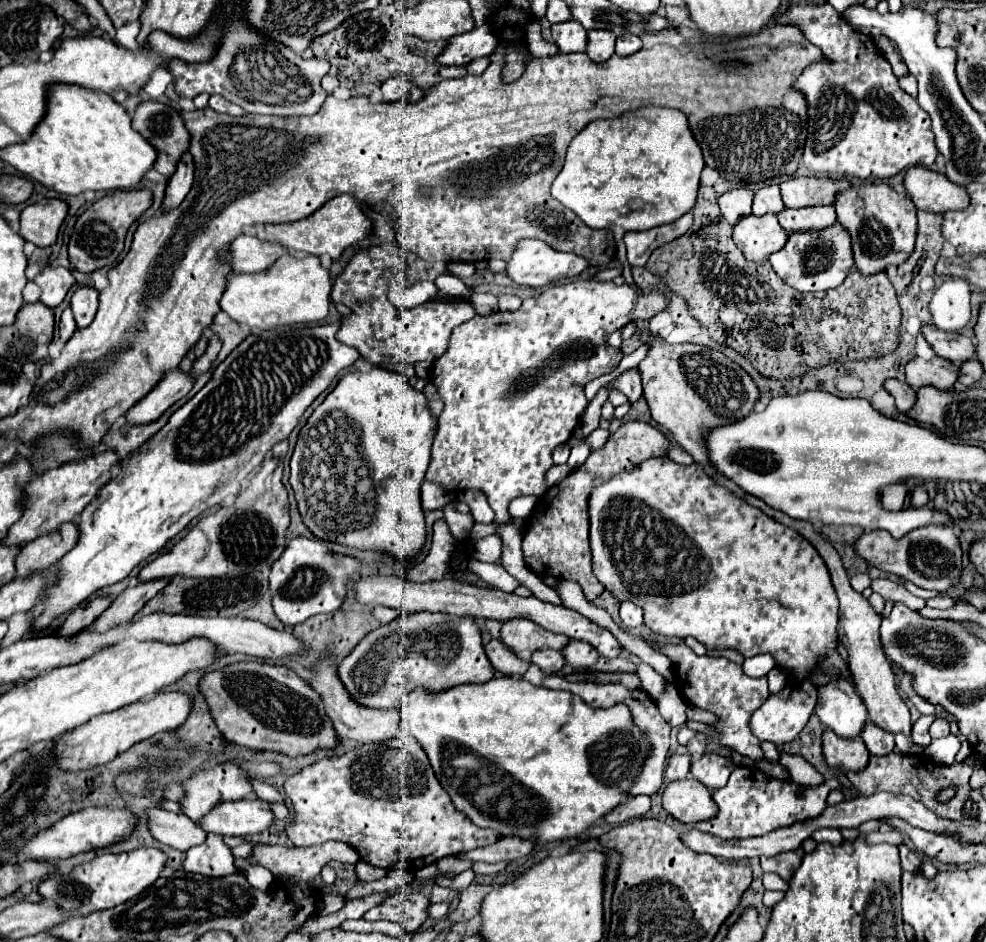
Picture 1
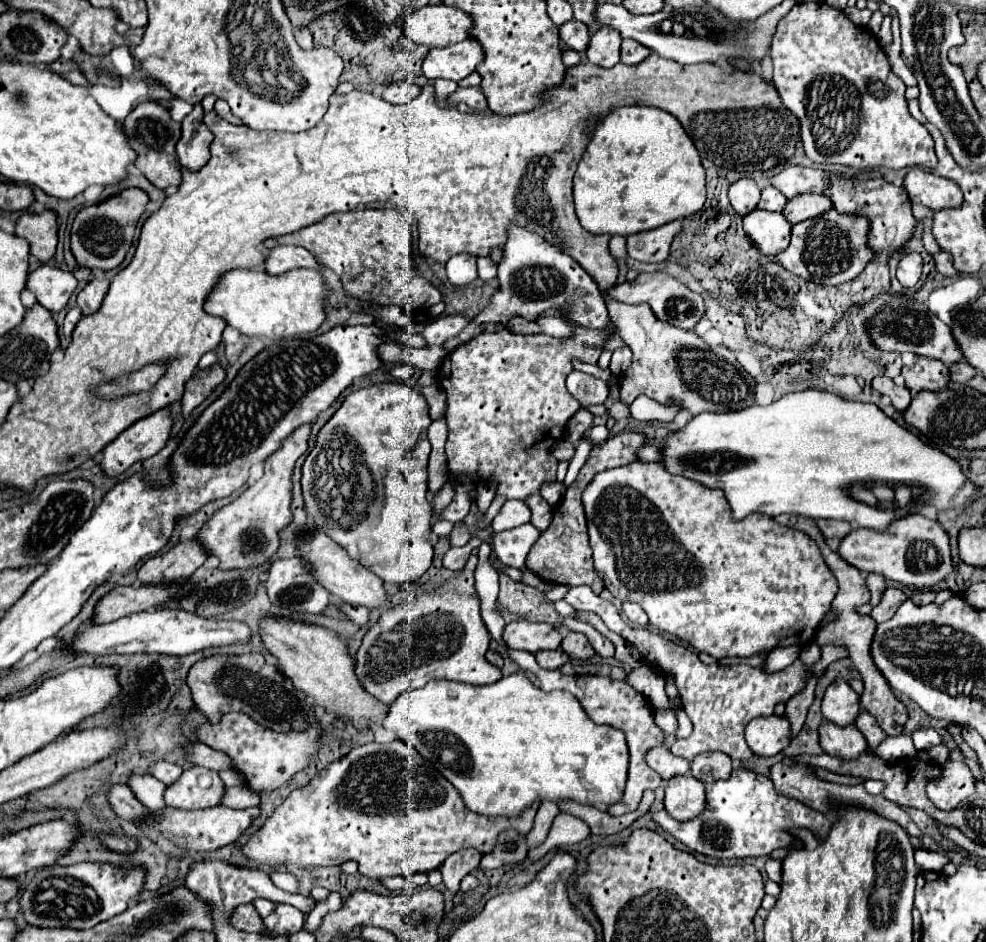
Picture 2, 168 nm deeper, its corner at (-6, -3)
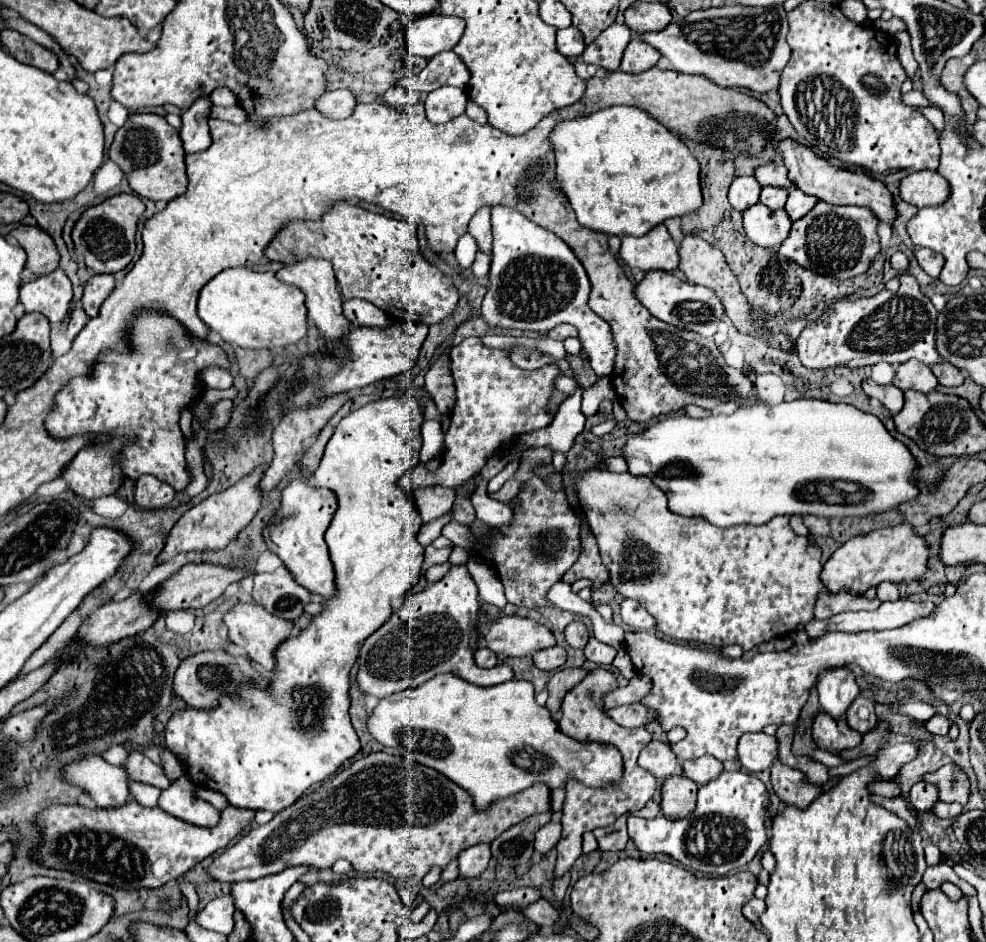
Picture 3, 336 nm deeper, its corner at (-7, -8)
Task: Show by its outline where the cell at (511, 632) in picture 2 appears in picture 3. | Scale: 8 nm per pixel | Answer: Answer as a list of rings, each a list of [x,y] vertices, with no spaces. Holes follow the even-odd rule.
[[[503,615],[501,619],[491,623],[485,643],[493,653],[503,653],[509,657],[525,657],[541,649],[553,647],[555,637],[545,625],[539,625],[531,619]]]

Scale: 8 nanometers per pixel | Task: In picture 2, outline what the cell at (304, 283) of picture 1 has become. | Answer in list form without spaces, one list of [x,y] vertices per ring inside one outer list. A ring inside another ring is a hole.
[[[234,268],[222,276],[208,294],[204,310],[226,320],[242,336],[266,336],[272,340],[292,338],[314,332],[324,322],[326,282],[318,270],[290,270],[280,276],[270,276],[262,268]]]

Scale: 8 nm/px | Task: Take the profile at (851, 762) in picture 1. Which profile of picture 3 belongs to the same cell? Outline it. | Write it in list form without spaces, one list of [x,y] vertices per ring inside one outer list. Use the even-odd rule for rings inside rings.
[[[819,713],[813,721],[813,741],[819,749],[839,755],[845,749],[855,749],[861,743],[861,735],[845,719],[831,719],[827,713]]]

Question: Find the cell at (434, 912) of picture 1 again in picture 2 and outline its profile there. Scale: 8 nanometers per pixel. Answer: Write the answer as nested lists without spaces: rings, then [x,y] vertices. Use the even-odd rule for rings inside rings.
[[[464,848],[464,850],[458,850],[452,856],[448,856],[448,860],[440,866],[446,888],[452,892],[458,892],[460,880],[480,866],[480,858],[482,858],[482,854],[474,848]]]

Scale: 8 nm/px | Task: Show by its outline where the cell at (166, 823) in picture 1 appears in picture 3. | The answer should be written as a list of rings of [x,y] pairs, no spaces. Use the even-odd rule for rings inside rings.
[[[85,757],[83,761],[67,765],[67,769],[63,769],[63,779],[83,787],[101,809],[121,807],[129,797],[123,767],[109,765],[101,757]]]

